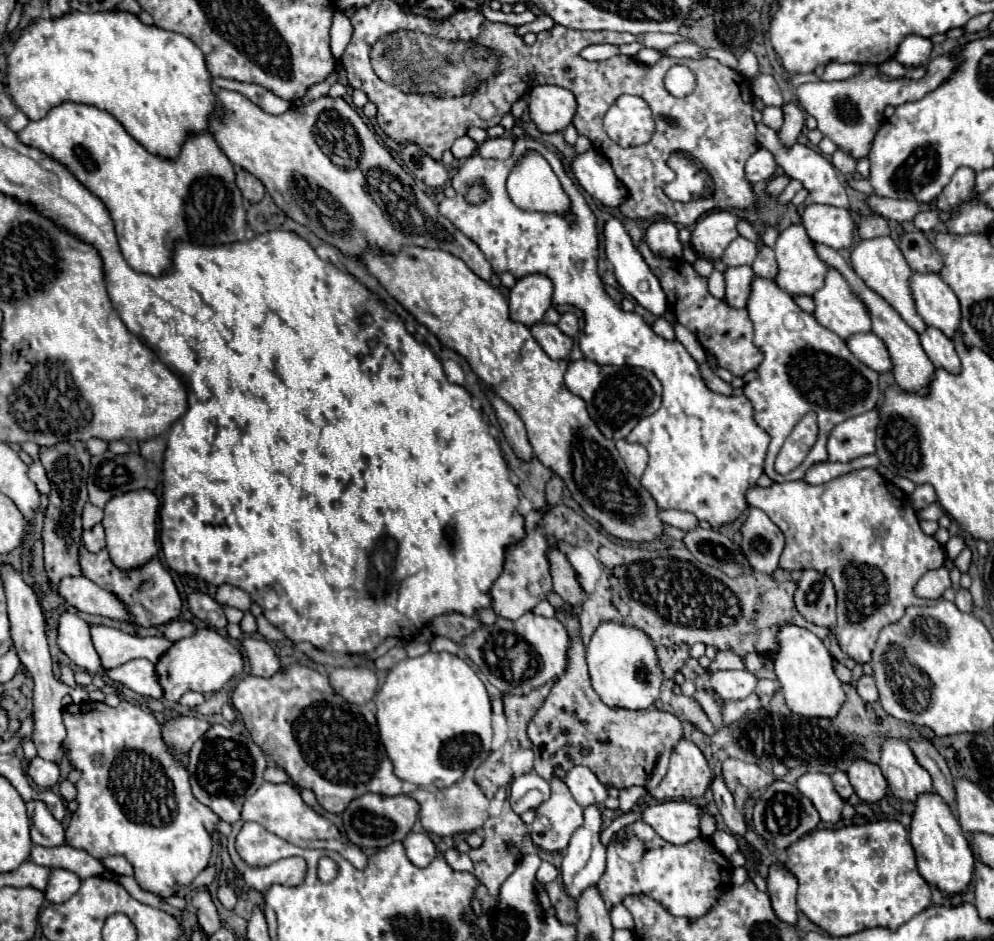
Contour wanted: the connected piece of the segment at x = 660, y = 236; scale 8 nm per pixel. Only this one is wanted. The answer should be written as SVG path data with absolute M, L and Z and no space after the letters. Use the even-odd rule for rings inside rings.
M656 220L646 230L646 242L656 256L664 258L682 258L682 244L678 240L678 228L674 222Z

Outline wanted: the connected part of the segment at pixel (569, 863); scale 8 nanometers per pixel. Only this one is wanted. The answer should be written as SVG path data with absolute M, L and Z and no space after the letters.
M588 806L584 810L584 824L574 832L570 838L566 856L562 860L562 882L564 882L564 892L572 898L578 898L588 886L596 886L600 876L604 874L606 868L606 848L600 844L600 808L598 806Z

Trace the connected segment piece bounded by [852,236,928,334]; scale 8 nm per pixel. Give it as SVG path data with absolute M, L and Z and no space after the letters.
M880 236L872 240L862 240L854 250L852 250L852 268L854 272L862 278L862 282L880 294L900 316L902 320L920 334L920 330L926 330L926 322L916 314L916 304L912 298L912 288L910 288L910 278L912 278L912 268L908 266L904 254L896 246L896 242L890 236Z

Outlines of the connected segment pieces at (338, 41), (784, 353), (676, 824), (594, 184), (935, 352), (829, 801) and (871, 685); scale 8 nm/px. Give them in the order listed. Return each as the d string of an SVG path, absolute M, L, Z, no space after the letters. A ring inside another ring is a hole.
M336 10L334 22L332 22L332 32L330 32L330 48L332 48L332 54L334 54L336 60L346 50L350 38L352 38L352 24L350 24L350 20L344 12Z
M754 278L752 294L748 300L748 312L754 322L754 344L764 352L764 360L758 366L758 378L744 386L744 394L752 402L754 420L762 426L770 436L770 448L766 456L764 472L774 482L790 482L802 480L804 472L816 464L826 460L826 442L832 428L848 418L870 412L880 400L878 374L864 366L850 350L844 346L834 332L826 330L816 322L816 318L804 310L800 310L792 296L780 290L772 280ZM816 388L816 404L810 394ZM818 388L820 388L820 404L818 404ZM814 412L818 416L818 440L806 456L806 468L796 468L790 474L782 476L774 470L776 454L780 452L784 440L790 436L792 428L798 424L802 416Z
M666 800L644 808L642 818L664 840L672 844L686 844L700 838L700 814L704 810L688 800Z
M588 150L584 154L578 154L572 162L572 170L582 188L604 206L620 208L626 202L628 192L616 178L610 162L604 158L602 152Z
M930 326L924 334L920 334L920 342L936 368L944 368L950 374L960 374L960 356L956 354L956 346L952 346L948 336Z
M804 774L798 778L796 788L812 800L814 808L820 812L822 822L836 824L838 820L842 820L844 800L840 798L840 794L836 794L836 788L832 786L828 774Z
M862 676L858 686L856 686L858 694L866 700L866 702L876 702L878 700L878 690L876 690L876 682L872 676Z

